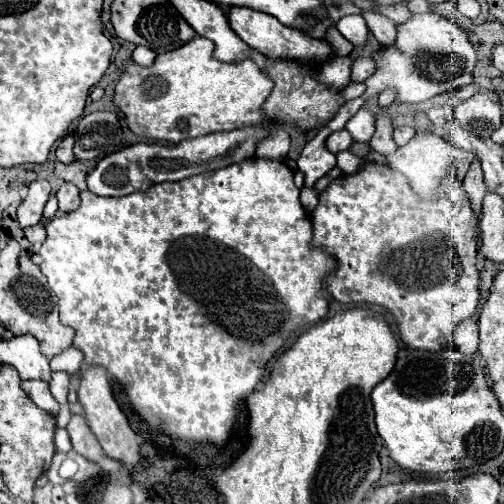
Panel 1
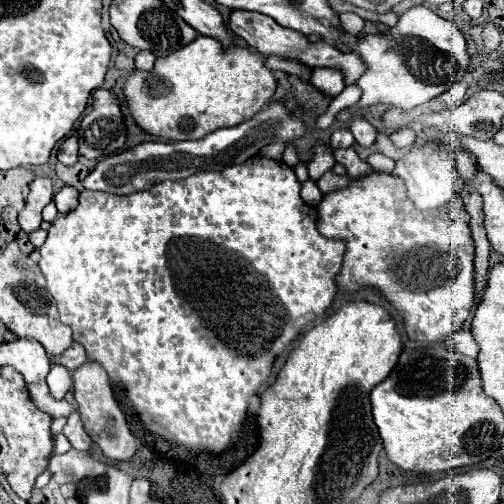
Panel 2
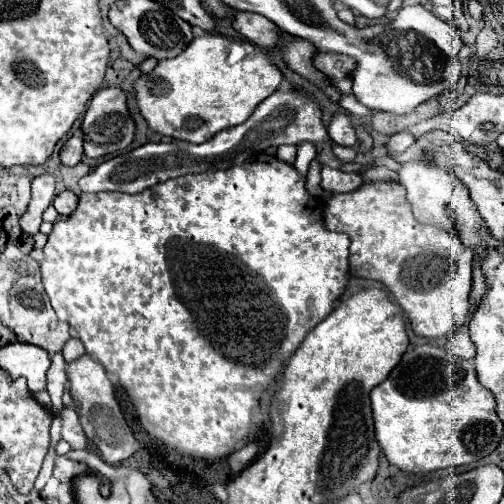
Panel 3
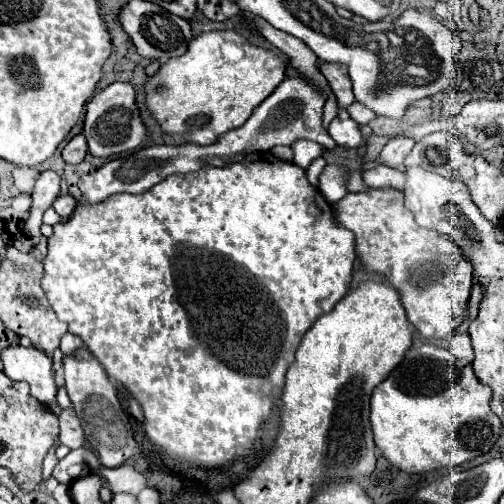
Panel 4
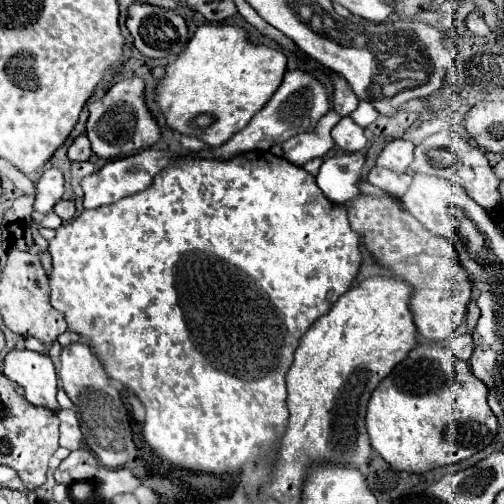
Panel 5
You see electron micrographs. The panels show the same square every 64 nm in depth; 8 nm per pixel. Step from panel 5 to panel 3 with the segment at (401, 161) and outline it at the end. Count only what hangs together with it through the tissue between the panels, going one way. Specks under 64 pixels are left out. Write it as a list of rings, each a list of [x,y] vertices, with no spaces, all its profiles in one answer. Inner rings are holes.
[[[396,132],[396,134],[392,134],[392,136],[388,138],[386,148],[392,150],[392,152],[404,152],[406,148],[410,148],[410,146],[414,144],[414,140],[416,140],[416,138],[414,138],[410,132]]]

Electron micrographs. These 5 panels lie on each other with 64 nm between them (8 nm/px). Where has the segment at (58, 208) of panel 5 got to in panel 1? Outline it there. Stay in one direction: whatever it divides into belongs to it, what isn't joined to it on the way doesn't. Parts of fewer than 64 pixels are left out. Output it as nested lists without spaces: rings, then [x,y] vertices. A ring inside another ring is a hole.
[[[70,182],[60,186],[56,198],[58,198],[58,208],[62,212],[72,212],[72,210],[76,210],[80,206],[80,190]]]

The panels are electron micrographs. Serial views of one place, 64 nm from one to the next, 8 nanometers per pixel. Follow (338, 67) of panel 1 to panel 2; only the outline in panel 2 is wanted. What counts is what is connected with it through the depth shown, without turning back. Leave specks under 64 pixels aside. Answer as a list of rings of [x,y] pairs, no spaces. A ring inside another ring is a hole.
[[[314,68],[310,82],[321,92],[333,98],[345,88],[344,76],[336,68]]]

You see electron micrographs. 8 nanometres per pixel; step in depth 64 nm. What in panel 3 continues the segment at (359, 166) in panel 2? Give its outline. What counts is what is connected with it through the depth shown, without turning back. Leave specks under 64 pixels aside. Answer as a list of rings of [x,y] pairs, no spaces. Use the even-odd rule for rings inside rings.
[[[332,143],[334,154],[343,162],[351,163],[356,157],[356,152],[353,148],[342,147],[340,145]]]

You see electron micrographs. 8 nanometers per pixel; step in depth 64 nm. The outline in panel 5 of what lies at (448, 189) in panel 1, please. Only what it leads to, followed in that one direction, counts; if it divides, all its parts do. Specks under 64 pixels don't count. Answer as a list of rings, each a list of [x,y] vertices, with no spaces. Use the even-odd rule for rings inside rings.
[[[358,194],[346,202],[346,208],[352,230],[360,234],[376,264],[388,268],[412,288],[410,310],[418,332],[432,342],[446,340],[464,322],[472,296],[468,272],[460,266],[454,246],[446,238],[428,232],[394,196]]]

